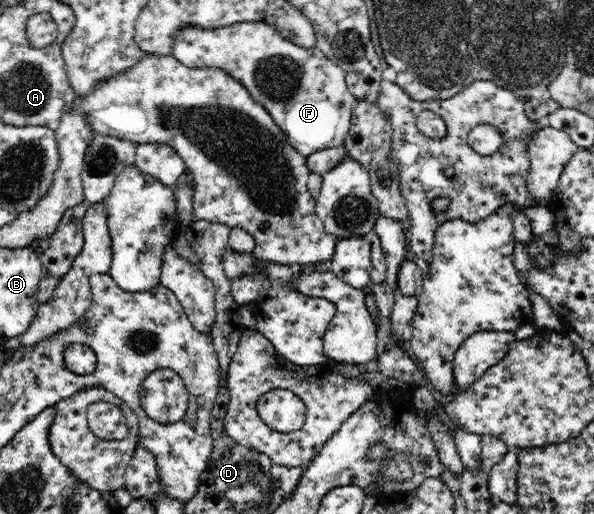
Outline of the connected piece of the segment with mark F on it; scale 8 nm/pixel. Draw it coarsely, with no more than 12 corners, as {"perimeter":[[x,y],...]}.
{"perimeter":[[267,22],[183,27],[303,154],[343,147],[356,97],[317,46]]}

